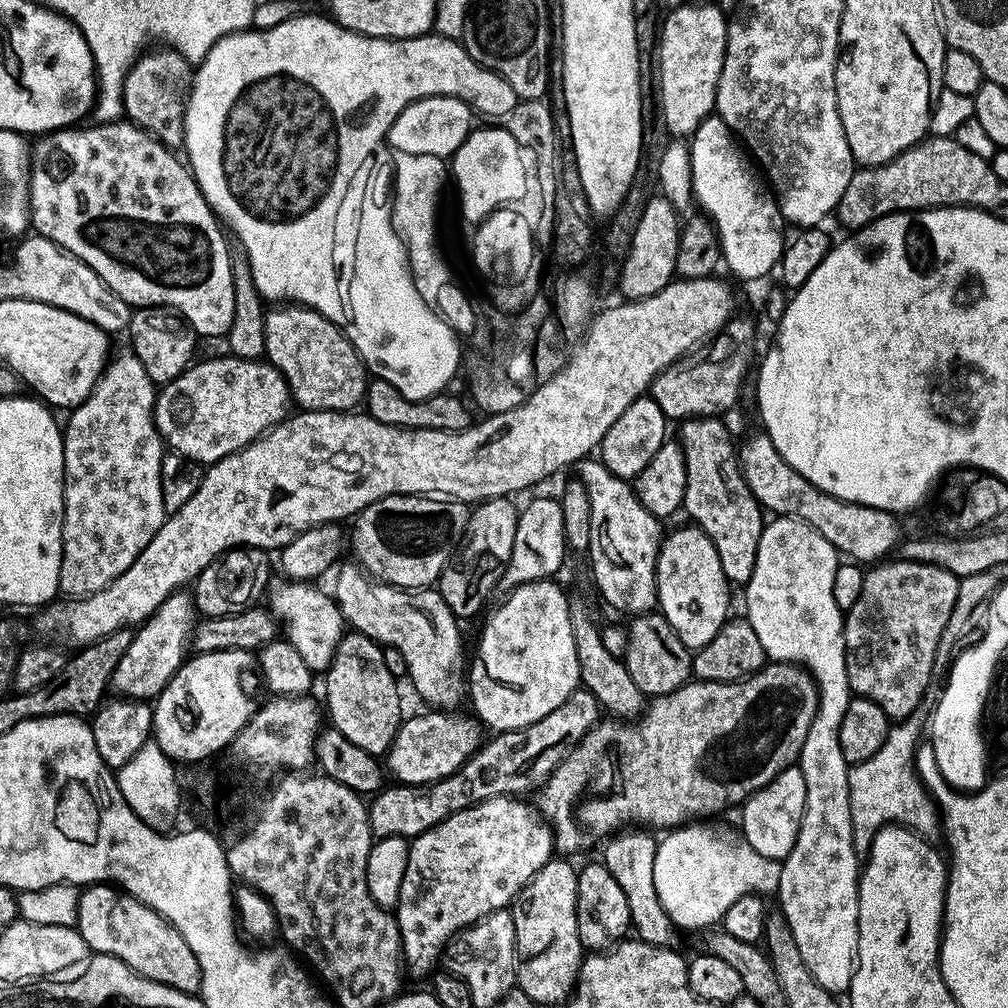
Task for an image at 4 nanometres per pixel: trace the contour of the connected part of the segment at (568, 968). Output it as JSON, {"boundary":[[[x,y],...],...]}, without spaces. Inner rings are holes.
{"boundary":[[[567,859],[549,860],[510,905],[516,943],[516,987],[538,1006],[563,1005],[576,987],[580,961],[586,955],[586,950],[580,945],[576,921],[578,872],[564,860]]]}

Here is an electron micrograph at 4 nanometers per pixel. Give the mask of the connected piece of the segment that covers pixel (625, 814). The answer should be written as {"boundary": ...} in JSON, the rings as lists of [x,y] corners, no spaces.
{"boundary":[[[768,662],[759,672],[755,672],[747,680],[738,680],[735,684],[693,679],[670,694],[651,697],[647,701],[642,715],[635,722],[625,722],[620,718],[604,718],[597,722],[572,747],[568,757],[553,770],[548,780],[540,785],[535,793],[537,796],[536,800],[534,799],[534,807],[550,825],[554,833],[555,851],[560,854],[580,852],[583,848],[594,847],[596,843],[599,845],[605,838],[619,833],[625,826],[643,826],[648,830],[657,830],[656,828],[675,830],[689,822],[699,821],[702,818],[699,816],[712,816],[715,812],[724,812],[727,808],[734,807],[735,804],[736,807],[743,805],[749,796],[755,794],[758,789],[766,787],[779,772],[793,767],[799,761],[802,742],[806,742],[806,734],[810,734],[810,722],[814,722],[814,714],[819,704],[820,691],[816,689],[816,681],[813,680],[812,673],[807,668],[801,668],[798,664]]]}

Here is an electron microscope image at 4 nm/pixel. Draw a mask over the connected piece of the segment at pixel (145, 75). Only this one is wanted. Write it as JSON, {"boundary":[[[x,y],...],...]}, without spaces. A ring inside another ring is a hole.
{"boundary":[[[167,46],[145,51],[126,74],[124,116],[138,127],[145,128],[167,148],[179,149],[184,142],[184,111],[192,93],[193,75],[194,65],[181,52]]]}

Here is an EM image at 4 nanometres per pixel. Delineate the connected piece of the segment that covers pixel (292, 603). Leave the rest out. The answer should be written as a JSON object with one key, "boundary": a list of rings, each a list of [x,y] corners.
{"boundary":[[[276,578],[267,589],[267,607],[282,625],[283,635],[302,654],[302,662],[312,669],[313,673],[323,673],[332,665],[338,642],[346,631],[346,621],[340,613],[335,599],[322,589],[308,582],[293,582],[287,578]]]}

